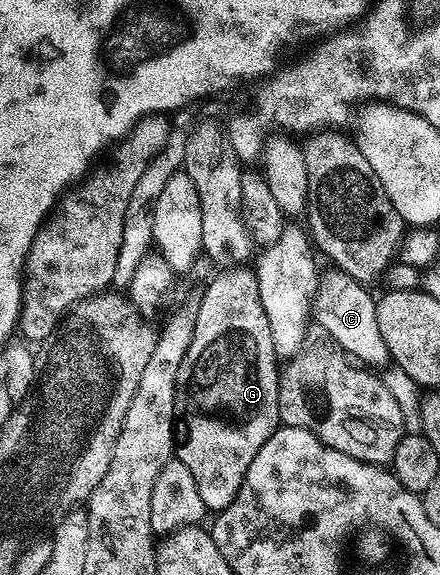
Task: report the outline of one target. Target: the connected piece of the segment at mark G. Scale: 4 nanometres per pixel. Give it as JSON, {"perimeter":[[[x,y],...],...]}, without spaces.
{"perimeter":[[[228,267],[213,279],[204,293],[204,299],[196,308],[196,322],[194,323],[194,339],[190,339],[190,347],[186,347],[186,359],[182,359],[182,367],[178,367],[178,379],[176,380],[176,427],[174,430],[174,457],[186,465],[187,470],[194,475],[198,493],[208,511],[219,511],[230,507],[238,495],[238,491],[244,482],[246,471],[250,463],[254,463],[254,455],[270,439],[270,435],[281,424],[280,408],[280,369],[278,358],[274,351],[274,339],[270,335],[270,323],[266,323],[266,311],[262,311],[262,299],[258,295],[258,279],[255,272],[248,267]]]}

